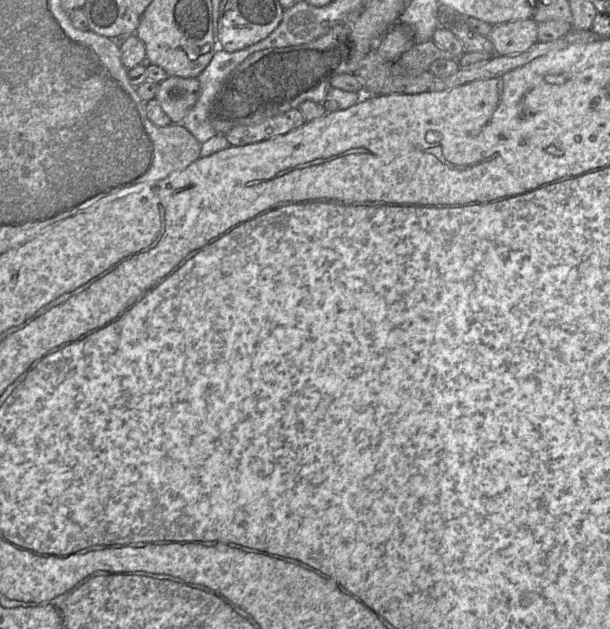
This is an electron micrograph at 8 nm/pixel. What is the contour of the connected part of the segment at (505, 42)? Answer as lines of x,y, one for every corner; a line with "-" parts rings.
533,19
497,24
487,38
495,55
521,54
538,42
538,25

